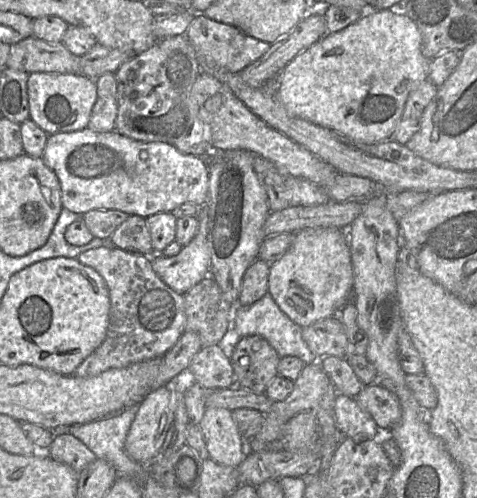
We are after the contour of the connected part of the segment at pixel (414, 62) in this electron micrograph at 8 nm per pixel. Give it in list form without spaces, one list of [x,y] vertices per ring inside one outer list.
[[[369,10],[353,24],[326,34],[295,56],[278,76],[277,94],[291,116],[335,130],[354,142],[373,144],[393,140],[409,93],[428,79],[430,60],[422,54],[418,27],[401,10]]]

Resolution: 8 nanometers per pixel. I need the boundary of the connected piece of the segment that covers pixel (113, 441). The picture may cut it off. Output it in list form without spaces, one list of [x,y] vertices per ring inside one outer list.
[[[130,407],[124,409],[118,415],[113,416],[111,418],[103,418],[101,420],[96,420],[89,423],[73,425],[68,428],[63,428],[63,430],[67,430],[70,434],[81,440],[92,452],[94,452],[97,458],[104,459],[108,463],[110,463],[116,469],[117,473],[119,474],[119,477],[127,477],[140,481],[140,479],[145,473],[146,465],[143,465],[131,459],[125,451],[126,437],[130,430],[131,424],[135,418],[136,412],[137,412],[137,407]]]

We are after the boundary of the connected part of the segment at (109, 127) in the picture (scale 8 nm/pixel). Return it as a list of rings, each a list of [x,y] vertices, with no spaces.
[[[104,73],[94,80],[97,86],[97,100],[88,127],[98,132],[114,131],[118,114],[116,74]]]

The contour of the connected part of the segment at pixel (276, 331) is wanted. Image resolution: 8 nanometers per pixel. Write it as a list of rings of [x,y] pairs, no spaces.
[[[266,293],[255,303],[249,306],[237,305],[232,311],[231,334],[235,338],[259,335],[265,338],[276,350],[280,358],[295,356],[300,358],[306,365],[315,363],[317,356],[311,352],[302,337],[302,327],[294,323],[277,305],[270,293]]]

